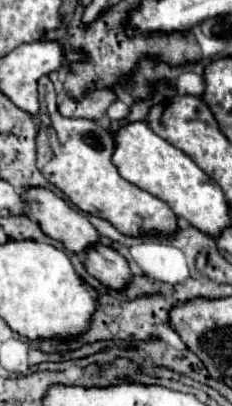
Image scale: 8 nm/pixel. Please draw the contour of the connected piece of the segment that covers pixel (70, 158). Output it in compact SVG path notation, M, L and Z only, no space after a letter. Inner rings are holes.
M49 75L39 79L39 103L41 119L37 133L37 167L51 185L61 189L81 211L107 219L115 229L129 237L145 237L149 233L173 235L177 227L177 215L167 203L141 191L125 181L111 161L115 149L115 137L109 129L99 127L87 119L61 117L55 105L55 89Z

